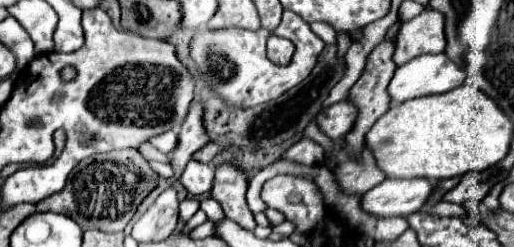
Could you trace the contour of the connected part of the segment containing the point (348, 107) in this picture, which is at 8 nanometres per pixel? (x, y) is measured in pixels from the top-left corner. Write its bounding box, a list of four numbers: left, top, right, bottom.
[317,101,359,139]

